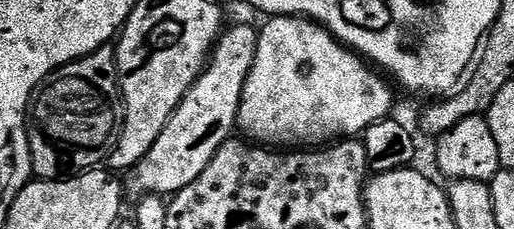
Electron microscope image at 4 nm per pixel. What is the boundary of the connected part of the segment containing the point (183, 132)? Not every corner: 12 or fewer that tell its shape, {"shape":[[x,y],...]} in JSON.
{"shape":[[256,26],[224,28],[128,198],[174,195],[236,132]]}

